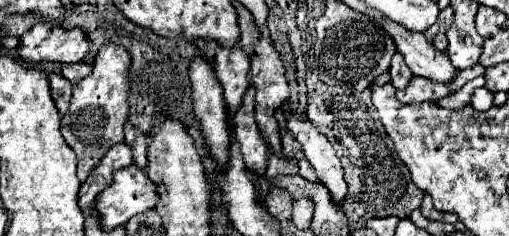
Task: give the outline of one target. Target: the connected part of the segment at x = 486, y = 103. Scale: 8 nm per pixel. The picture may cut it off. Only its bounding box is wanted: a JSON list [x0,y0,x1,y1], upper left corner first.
[472,88,492,112]

